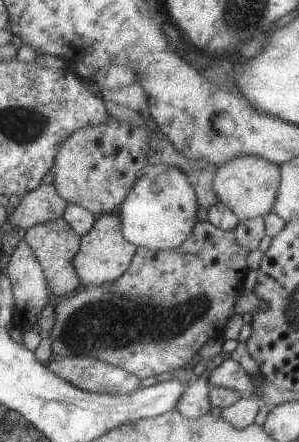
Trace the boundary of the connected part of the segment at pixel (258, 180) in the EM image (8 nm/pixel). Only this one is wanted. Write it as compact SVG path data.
M238 156L217 168L214 190L220 200L229 206L240 220L265 217L274 210L282 182L282 166L260 156Z

